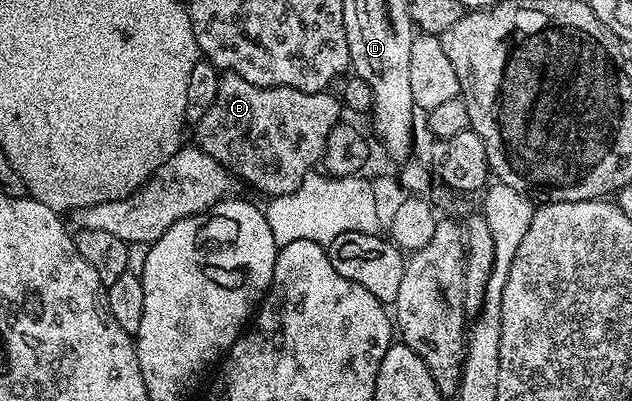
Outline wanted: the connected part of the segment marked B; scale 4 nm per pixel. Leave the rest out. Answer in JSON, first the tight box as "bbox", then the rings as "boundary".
{"bbox":[195,72,342,198],"boundary":[[[225,72],[220,75],[218,91],[215,92],[206,115],[195,126],[195,144],[203,152],[207,152],[211,160],[229,171],[234,179],[241,181],[242,178],[247,185],[254,186],[264,196],[278,198],[295,192],[295,188],[299,188],[299,184],[303,184],[305,177],[320,163],[327,136],[331,136],[331,128],[335,128],[342,118],[342,103],[333,92],[312,94],[286,86],[256,86]]]}

